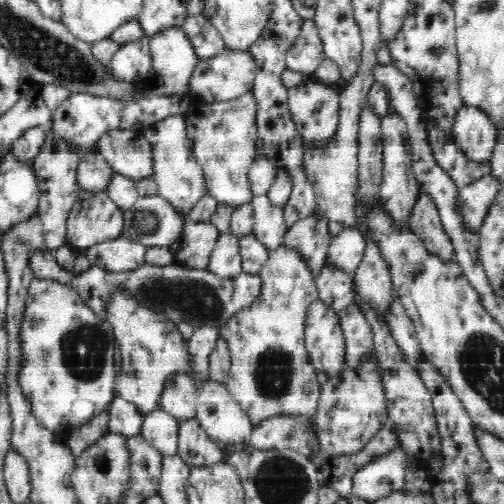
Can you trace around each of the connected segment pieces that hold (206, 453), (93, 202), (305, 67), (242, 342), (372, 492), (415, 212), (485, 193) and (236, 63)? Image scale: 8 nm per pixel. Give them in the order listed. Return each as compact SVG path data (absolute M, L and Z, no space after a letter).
M195 418L179 421L177 455L191 468L212 467L226 457Z
M81 190L67 220L67 244L77 252L84 252L96 244L119 238L125 227L123 211L115 206L105 191Z
M303 19L296 40L288 47L285 58L287 68L306 76L312 75L325 59L320 33L316 28L316 20Z
M281 245L279 248L270 250L268 260L263 264L263 267L259 270L259 275L261 278L261 291L260 296L257 296L257 299L246 307L246 310L240 310L236 312L232 318L226 320L226 324L223 327L218 329L219 338L222 338L226 341L228 345L230 354L231 354L231 366L229 370L229 380L225 383L230 395L232 398L239 404L241 410L245 412L245 415L249 418L253 426L258 426L262 420L266 418L272 418L272 416L286 416L286 414L297 414L301 420L304 420L304 423L314 424L315 429L315 417L316 412L318 412L318 404L321 394L321 385L318 383L316 378L317 370L316 367L310 366L310 358L308 358L308 351L305 347L304 336L305 336L305 320L307 316L308 307L311 306L313 302L319 300L318 287L315 283L316 278L313 277L311 270L308 268L307 262L292 249L284 247Z
M398 442L396 450L392 450L388 454L384 452L384 456L376 456L374 460L370 460L366 466L362 466L354 473L352 495L368 503L376 503L376 500L392 495L392 492L396 492L404 486L404 474L406 474L406 467L411 468L411 461L414 461L413 458L404 452L401 443Z
M421 189L418 198L416 198L416 204L412 208L408 226L430 255L436 256L440 260L451 260L455 249L441 226L441 219L435 204Z
M488 174L459 190L455 208L463 220L464 227L470 233L480 236L484 218L488 215L492 204L495 204L496 195L502 188L503 184Z
M225 48L212 58L198 61L190 81L189 92L206 105L240 98L252 90L256 67L249 51L240 52Z

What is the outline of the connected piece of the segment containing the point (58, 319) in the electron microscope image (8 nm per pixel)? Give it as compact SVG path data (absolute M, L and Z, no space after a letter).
M34 277L30 288L28 288L28 294L26 294L26 308L24 308L20 341L22 341L22 355L24 355L24 358L22 358L22 368L20 368L20 374L18 374L19 384L21 385L22 393L24 393L24 399L30 403L30 409L32 409L34 417L44 428L59 434L65 434L68 431L80 428L88 420L92 419L92 416L100 415L100 412L106 410L109 407L108 404L116 397L115 382L118 376L116 376L115 367L118 348L114 333L112 332L112 325L107 320L98 316L89 306L86 306L84 301L79 297L79 294L76 294L67 284Z

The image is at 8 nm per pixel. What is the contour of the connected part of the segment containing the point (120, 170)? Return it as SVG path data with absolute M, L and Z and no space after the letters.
M114 130L99 138L96 154L115 174L140 181L153 177L152 146L141 131Z

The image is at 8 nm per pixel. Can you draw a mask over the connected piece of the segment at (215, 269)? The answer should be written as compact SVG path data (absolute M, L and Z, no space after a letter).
M231 232L219 235L212 257L208 262L208 270L222 278L236 278L242 272L239 238Z

